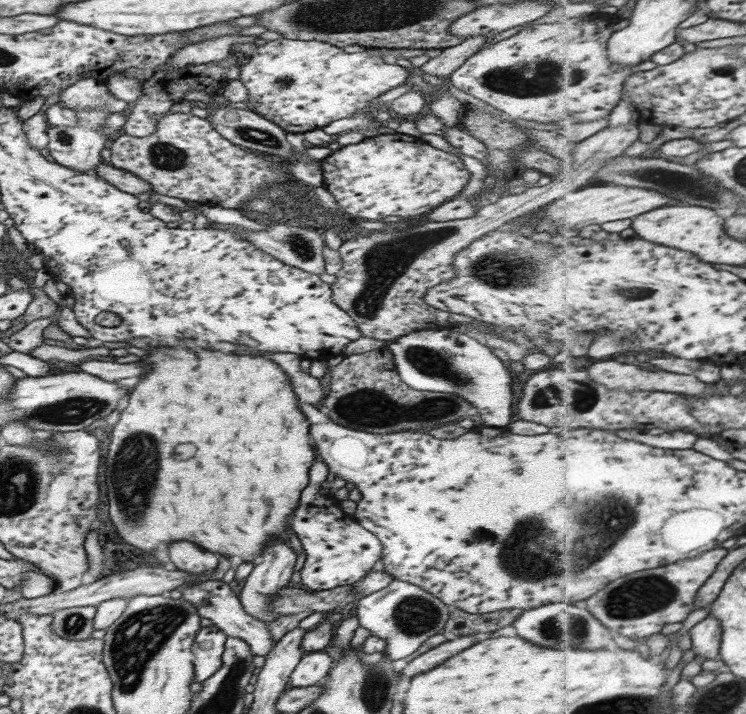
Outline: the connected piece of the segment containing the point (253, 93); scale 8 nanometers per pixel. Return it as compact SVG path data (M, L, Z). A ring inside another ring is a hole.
M279 38L255 42L249 60L237 67L237 79L247 89L246 109L287 132L307 132L365 110L371 99L407 82L408 71L386 64L365 51L347 53L318 40Z

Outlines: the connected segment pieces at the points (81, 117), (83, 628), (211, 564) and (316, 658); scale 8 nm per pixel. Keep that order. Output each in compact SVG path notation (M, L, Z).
M88 108L88 110L75 110L75 126L51 126L47 129L49 156L61 166L71 170L89 170L99 162L99 152L106 146L106 136L102 134L104 118L111 112L103 108Z
M78 606L71 608L55 609L51 614L51 628L61 638L67 640L85 640L91 636L94 630L92 620L95 616L96 607Z
M173 542L168 544L169 563L173 564L173 569L183 570L189 574L205 574L215 569L219 556L205 552L203 548L197 548L191 542Z
M323 650L304 653L290 672L289 684L292 687L319 685L333 665L332 658Z

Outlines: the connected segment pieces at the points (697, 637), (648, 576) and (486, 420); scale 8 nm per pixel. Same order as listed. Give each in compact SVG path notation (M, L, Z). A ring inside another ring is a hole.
M708 615L689 631L694 644L692 650L696 655L704 656L708 660L722 659L720 650L723 629L716 616Z
M722 546L719 550L705 552L705 556L699 558L689 558L677 564L642 570L619 578L587 600L589 610L611 630L629 638L635 636L644 640L651 634L660 633L665 624L683 622L691 614L695 609L699 589L713 576L727 552L729 550Z
M449 328L444 329L421 329L394 340L387 341L384 347L389 350L392 356L396 373L409 388L418 391L444 392L453 394L466 400L470 406L477 409L479 418L485 426L507 426L511 416L511 383L514 381L514 374L503 367L501 360L491 354L487 346L470 338L465 333L452 332Z

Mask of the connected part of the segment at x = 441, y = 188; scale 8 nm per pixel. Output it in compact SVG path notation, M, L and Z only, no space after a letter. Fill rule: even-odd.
M391 132L364 138L356 144L341 146L319 161L322 185L331 193L339 210L345 216L362 220L403 220L409 216L422 216L436 206L452 199L469 180L457 155L431 147L420 138Z

